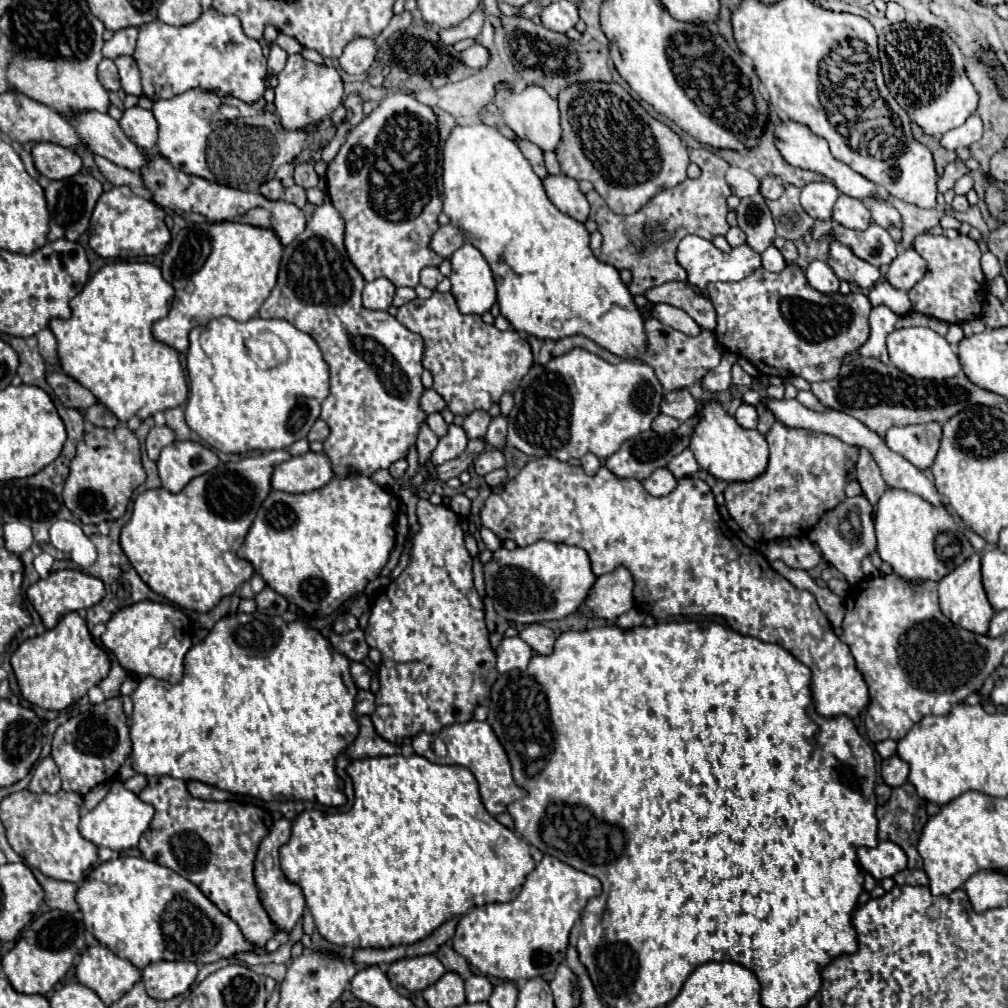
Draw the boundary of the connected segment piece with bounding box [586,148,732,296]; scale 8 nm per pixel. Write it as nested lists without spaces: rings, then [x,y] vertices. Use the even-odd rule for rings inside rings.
[[[706,148],[692,150],[690,154],[692,154],[692,162],[698,164],[702,170],[700,178],[696,180],[688,178],[674,188],[660,190],[636,214],[630,216],[614,214],[596,190],[590,190],[586,194],[590,202],[590,218],[596,220],[598,232],[602,234],[602,250],[598,260],[614,266],[616,270],[628,268],[634,276],[630,284],[630,292],[634,296],[644,294],[644,290],[662,286],[672,280],[684,282],[686,274],[682,266],[678,266],[676,262],[676,246],[684,236],[696,234],[706,240],[712,240],[716,236],[724,236],[730,230],[726,222],[726,214],[728,214],[726,200],[730,198],[732,192],[724,178],[730,168],[728,162],[724,162],[720,156],[716,156]]]

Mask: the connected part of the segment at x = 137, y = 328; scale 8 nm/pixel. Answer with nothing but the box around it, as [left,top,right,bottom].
[50,262,188,422]

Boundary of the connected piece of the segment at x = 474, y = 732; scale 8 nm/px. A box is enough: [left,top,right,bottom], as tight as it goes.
[412,720,524,816]

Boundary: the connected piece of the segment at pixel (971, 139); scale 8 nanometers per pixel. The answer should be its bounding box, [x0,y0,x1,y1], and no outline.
[942,114,982,150]

